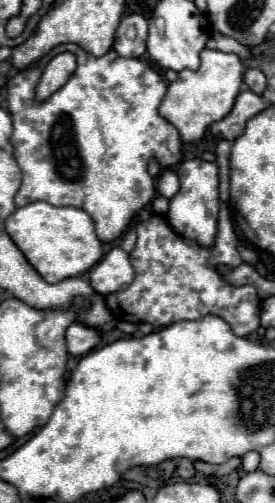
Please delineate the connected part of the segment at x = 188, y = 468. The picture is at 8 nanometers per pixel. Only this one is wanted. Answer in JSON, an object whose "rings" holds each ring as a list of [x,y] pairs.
{"rings":[[[177,458],[175,460],[175,466],[177,466],[177,476],[181,476],[181,478],[185,478],[185,480],[189,480],[189,478],[193,478],[195,476],[195,468],[193,468],[193,464],[191,464],[191,460],[187,460],[187,458]]]}

